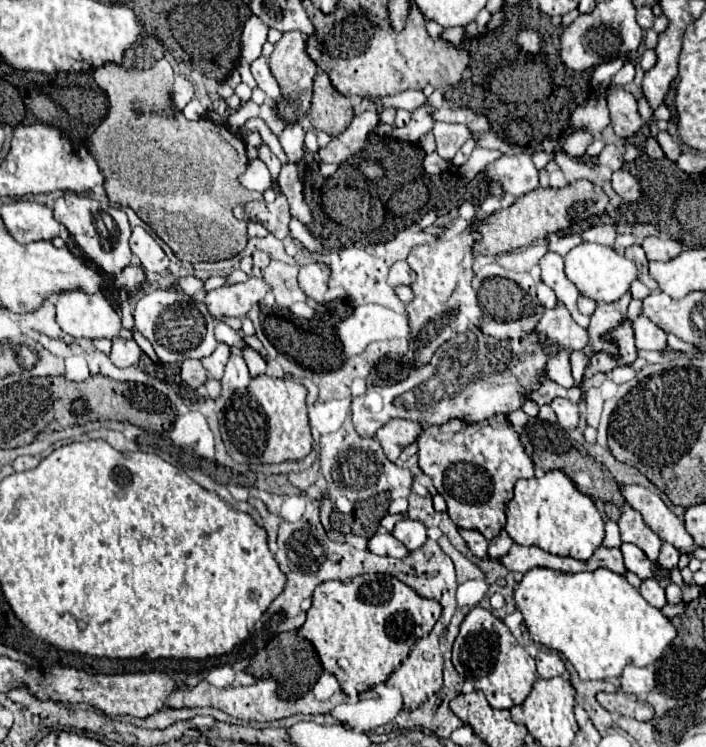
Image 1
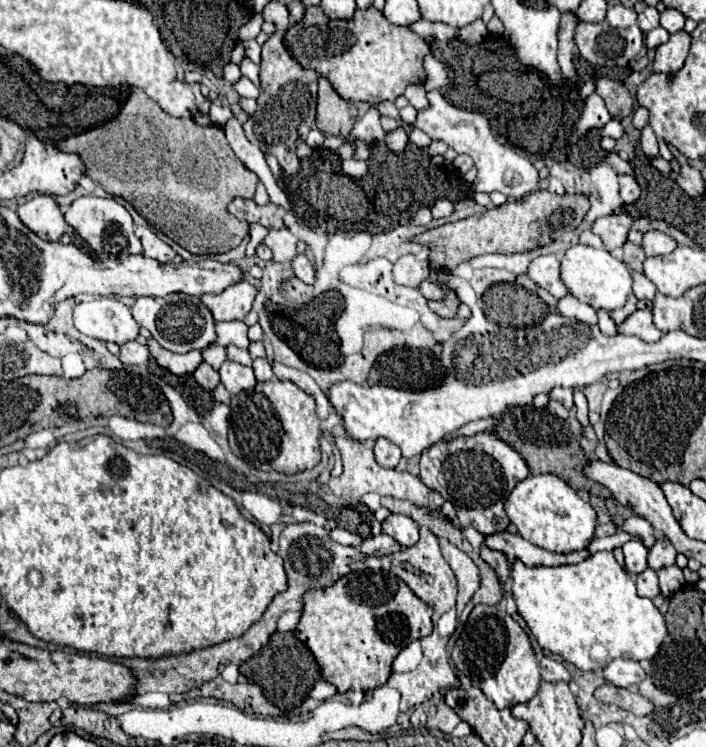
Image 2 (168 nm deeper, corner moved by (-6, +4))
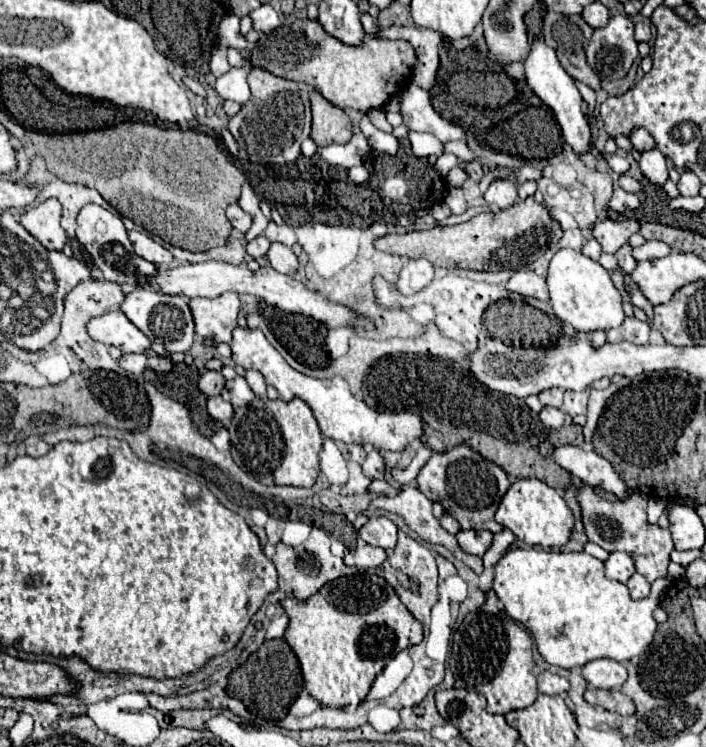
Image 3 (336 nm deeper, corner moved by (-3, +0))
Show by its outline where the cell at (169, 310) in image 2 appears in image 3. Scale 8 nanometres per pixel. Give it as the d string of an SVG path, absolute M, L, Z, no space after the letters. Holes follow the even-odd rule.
M139 288L131 294L127 294L125 302L121 304L121 310L149 340L161 342L171 354L187 352L193 346L193 338L195 338L193 314L191 314L189 302L183 296L165 296L165 294L157 294L157 292Z

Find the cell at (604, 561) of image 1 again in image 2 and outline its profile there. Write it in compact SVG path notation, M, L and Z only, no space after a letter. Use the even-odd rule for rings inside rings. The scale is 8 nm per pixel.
M496 532L490 536L484 536L484 544L490 550L500 550L508 556L508 560L522 560L528 566L556 566L556 564L576 564L584 558L588 558L588 550L570 552L566 556L558 556L554 552L548 552L544 548L534 546L532 542L524 540L520 534L510 532Z

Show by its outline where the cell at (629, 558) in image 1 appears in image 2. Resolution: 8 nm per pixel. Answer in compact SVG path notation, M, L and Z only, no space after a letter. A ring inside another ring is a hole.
M626 542L622 546L622 552L624 552L624 566L626 566L626 572L628 574L640 574L648 568L648 550L642 542Z

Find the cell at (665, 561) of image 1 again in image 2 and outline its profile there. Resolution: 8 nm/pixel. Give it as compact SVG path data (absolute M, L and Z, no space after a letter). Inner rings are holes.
M660 534L654 542L654 546L648 548L648 566L658 572L666 566L672 566L674 560L676 560L674 546L670 544L670 540L664 534Z

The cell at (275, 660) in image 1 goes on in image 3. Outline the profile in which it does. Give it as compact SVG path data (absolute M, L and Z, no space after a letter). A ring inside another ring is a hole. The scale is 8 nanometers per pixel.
M265 640L263 646L249 656L249 660L245 664L241 664L239 668L235 668L229 674L229 694L243 700L245 706L265 718L265 720L281 720L287 716L291 704L297 700L297 696L301 694L301 690L305 688L303 684L303 674L301 674L301 666L299 660L295 656L295 652L291 650L291 646L285 640Z

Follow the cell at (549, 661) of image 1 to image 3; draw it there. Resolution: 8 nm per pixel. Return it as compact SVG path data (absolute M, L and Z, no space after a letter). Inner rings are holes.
M543 670L537 676L537 684L539 684L541 694L565 694L569 690L569 680L561 678L557 674L551 674L547 670Z

